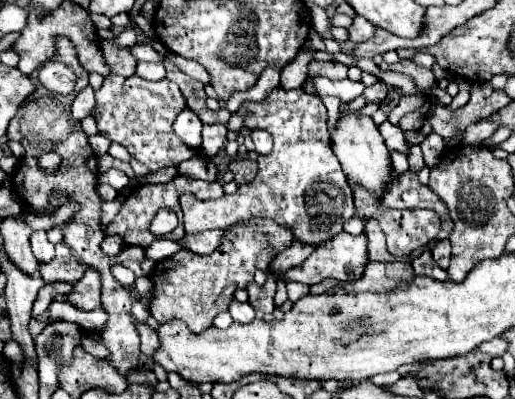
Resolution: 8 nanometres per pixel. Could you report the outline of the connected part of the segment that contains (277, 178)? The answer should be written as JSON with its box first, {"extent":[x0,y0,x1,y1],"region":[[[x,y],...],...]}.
{"extent":[182,88,354,244],"region":[[[274,88],[262,102],[246,102],[246,128],[268,130],[274,138],[274,150],[258,158],[258,176],[254,182],[240,186],[232,196],[218,200],[198,200],[192,194],[182,196],[184,226],[188,234],[212,228],[230,228],[250,218],[270,218],[280,226],[292,228],[296,240],[320,244],[342,232],[346,220],[354,218],[352,188],[342,174],[340,162],[332,152],[326,130],[326,106],[314,94]]]}

